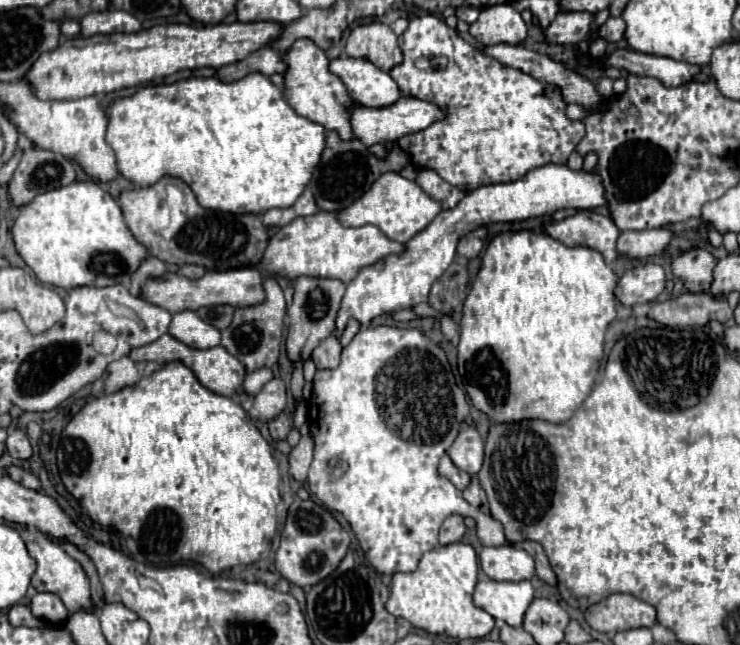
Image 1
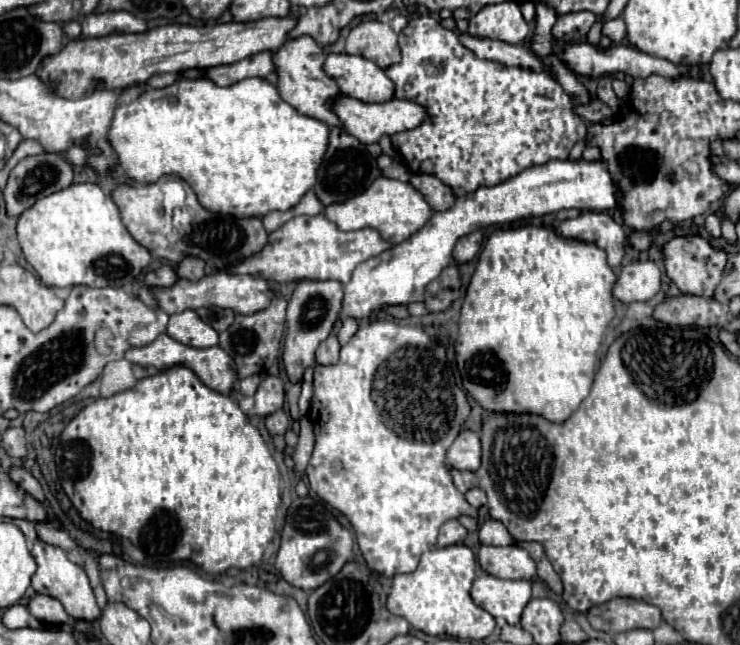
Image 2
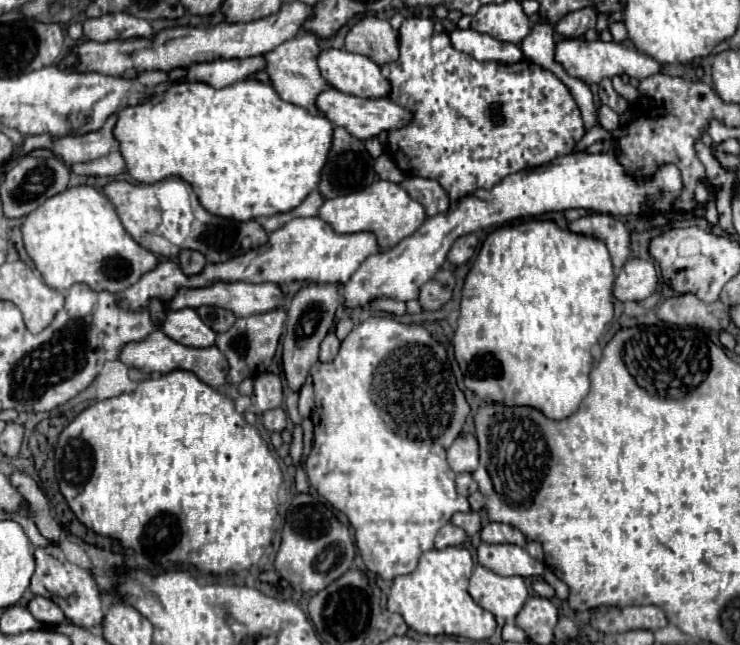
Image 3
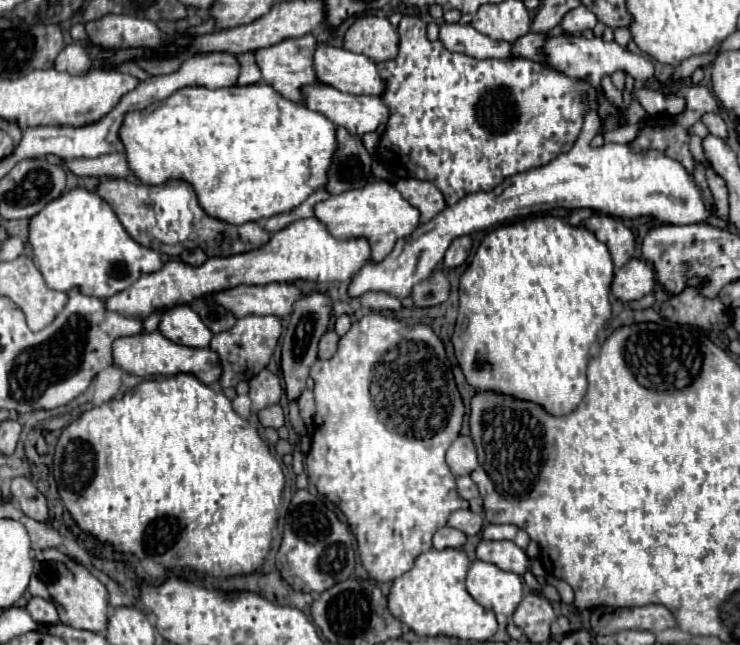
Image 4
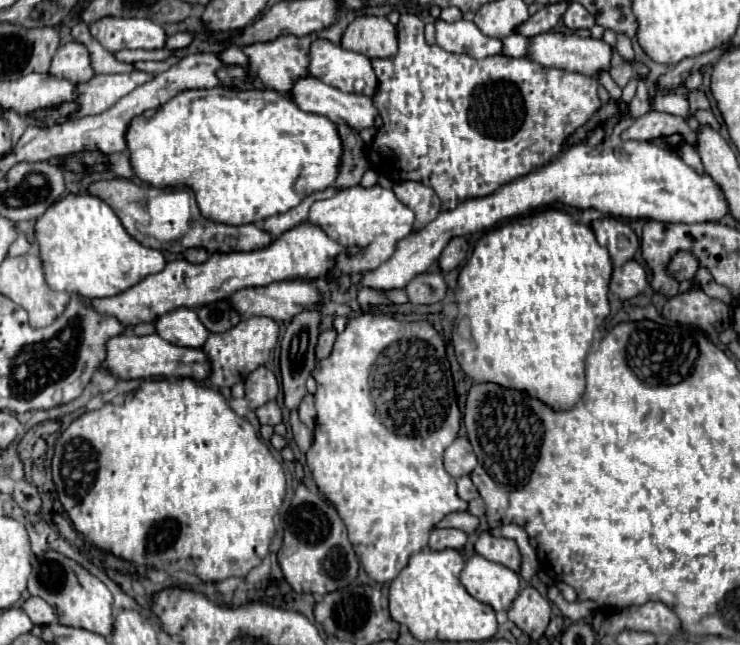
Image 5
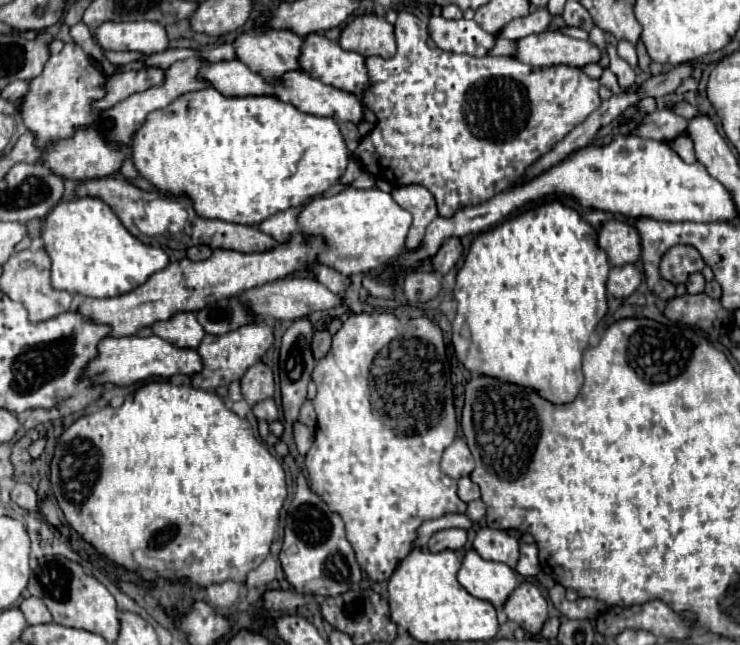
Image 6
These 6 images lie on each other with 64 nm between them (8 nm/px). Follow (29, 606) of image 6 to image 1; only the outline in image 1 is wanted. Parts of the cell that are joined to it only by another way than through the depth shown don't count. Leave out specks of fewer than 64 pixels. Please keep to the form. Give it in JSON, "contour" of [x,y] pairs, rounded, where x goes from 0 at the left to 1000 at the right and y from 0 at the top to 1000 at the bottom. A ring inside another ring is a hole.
{"contour":[[[51,918],[41,933],[43,952],[49,958],[57,958],[68,967],[84,967],[92,961],[92,946],[84,936],[84,930],[76,921],[68,918]]]}

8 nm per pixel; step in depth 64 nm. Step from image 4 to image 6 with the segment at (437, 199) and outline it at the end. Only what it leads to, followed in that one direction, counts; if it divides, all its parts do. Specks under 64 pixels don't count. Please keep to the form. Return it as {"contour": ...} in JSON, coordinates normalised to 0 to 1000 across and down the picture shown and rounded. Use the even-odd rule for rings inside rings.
{"contour":[[[562,285],[532,291],[527,301],[559,338],[554,360],[551,360],[551,369],[549,369],[549,388],[562,388],[570,378],[570,369],[573,369],[578,347],[592,335],[589,313],[576,291],[562,288]]]}

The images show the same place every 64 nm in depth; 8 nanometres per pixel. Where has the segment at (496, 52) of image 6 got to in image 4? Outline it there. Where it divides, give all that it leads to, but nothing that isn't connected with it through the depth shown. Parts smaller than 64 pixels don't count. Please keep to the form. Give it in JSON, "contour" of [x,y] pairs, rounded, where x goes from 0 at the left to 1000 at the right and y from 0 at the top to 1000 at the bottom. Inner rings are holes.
{"contour":[[[711,53],[705,62],[692,65],[692,84],[700,90],[716,90],[724,96],[735,96],[735,87],[730,81],[735,59],[738,53]]]}

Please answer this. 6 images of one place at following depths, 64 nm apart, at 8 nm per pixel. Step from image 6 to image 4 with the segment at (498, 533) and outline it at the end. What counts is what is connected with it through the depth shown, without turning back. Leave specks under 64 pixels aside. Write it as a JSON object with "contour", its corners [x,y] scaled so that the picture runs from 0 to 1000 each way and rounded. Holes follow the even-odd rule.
{"contour":[[[649,837],[643,847],[643,862],[654,871],[670,874],[678,884],[689,884],[695,890],[708,890],[711,884],[724,893],[735,893],[735,881],[727,868],[716,868],[708,853],[703,853],[689,837]]]}

